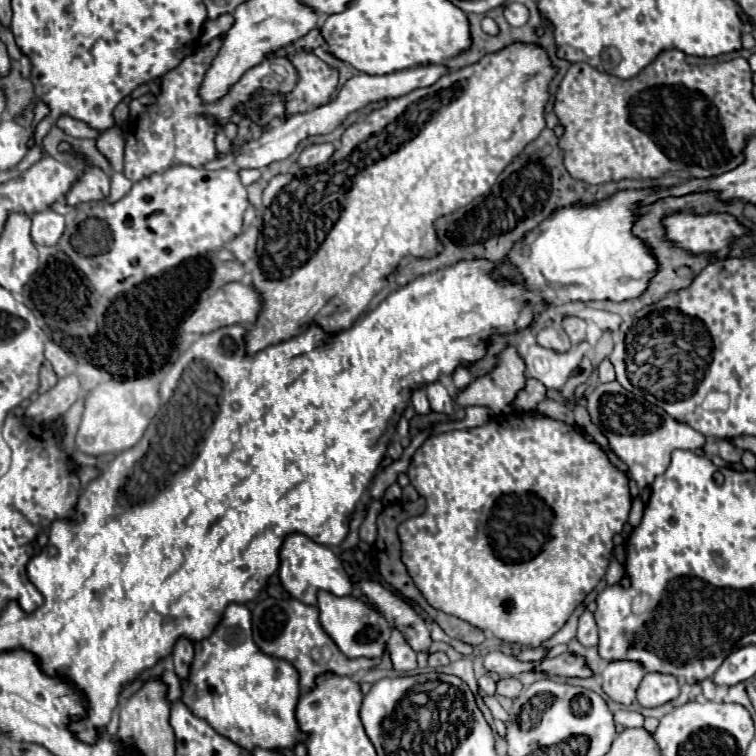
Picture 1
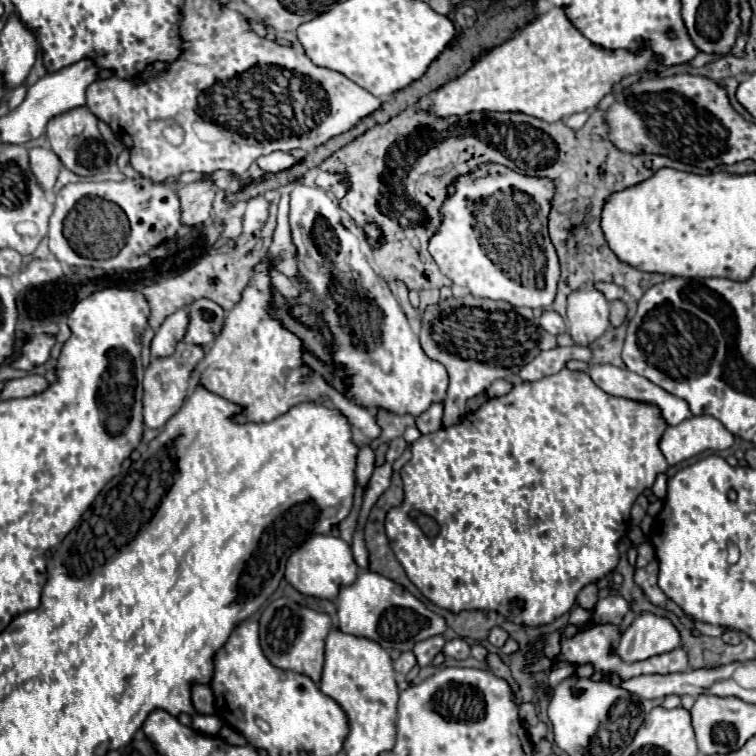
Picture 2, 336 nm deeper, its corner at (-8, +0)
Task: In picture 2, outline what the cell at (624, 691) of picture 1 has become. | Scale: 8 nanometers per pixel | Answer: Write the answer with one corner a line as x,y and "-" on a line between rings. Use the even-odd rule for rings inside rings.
643,613
621,635
617,655
625,663
645,661
653,655
663,655
679,647
679,633
669,619

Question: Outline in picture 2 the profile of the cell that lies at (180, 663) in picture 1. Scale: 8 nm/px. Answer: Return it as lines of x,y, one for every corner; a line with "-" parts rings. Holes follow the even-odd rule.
195,683
191,689
191,699
193,699
197,713
203,713
203,715
213,713
213,693
211,693
209,685

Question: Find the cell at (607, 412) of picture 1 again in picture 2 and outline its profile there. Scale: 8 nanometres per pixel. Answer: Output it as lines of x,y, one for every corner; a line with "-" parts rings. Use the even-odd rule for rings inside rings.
709,415
685,419
675,427
667,427
659,447
669,467
691,459
703,451
723,451
733,445
735,437
723,427
721,421

